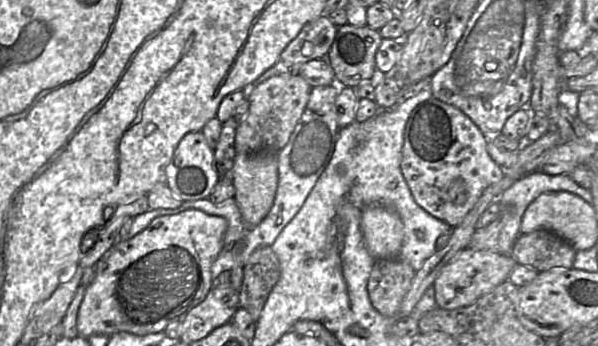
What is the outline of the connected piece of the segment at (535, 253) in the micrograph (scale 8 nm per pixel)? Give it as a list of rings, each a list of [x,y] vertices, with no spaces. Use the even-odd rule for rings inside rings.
[[[546,229],[521,233],[511,255],[518,264],[531,266],[538,272],[554,267],[573,268],[576,251],[560,236]]]

